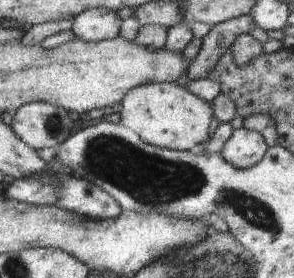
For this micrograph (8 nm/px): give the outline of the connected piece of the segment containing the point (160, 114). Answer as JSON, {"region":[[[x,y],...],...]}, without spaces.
{"region":[[[153,83],[139,86],[128,92],[123,100],[123,124],[132,128],[147,144],[169,150],[191,150],[209,139],[209,128],[213,122],[213,107],[201,97],[190,93],[183,85]]]}

